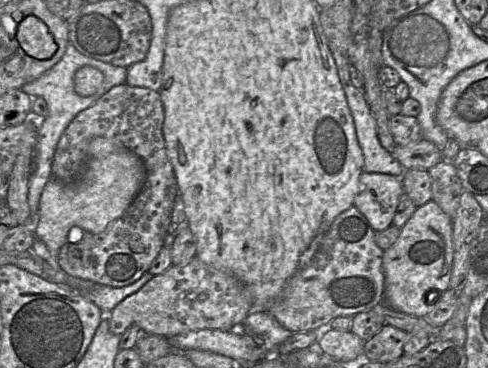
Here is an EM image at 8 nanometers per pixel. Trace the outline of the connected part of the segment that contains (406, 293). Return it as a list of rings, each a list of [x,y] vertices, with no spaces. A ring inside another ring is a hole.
[[[430,200],[418,207],[401,228],[395,243],[384,250],[384,300],[391,308],[416,317],[425,317],[434,297],[450,287],[453,264],[453,219]]]

